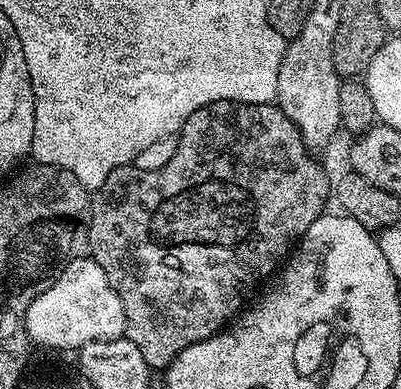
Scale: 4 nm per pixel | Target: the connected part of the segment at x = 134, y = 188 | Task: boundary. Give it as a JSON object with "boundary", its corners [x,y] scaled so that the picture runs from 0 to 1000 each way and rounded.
{"boundary":[[[539,262],[466,298],[446,337],[436,401],[426,401],[426,411],[416,411],[406,432],[367,442],[329,422],[299,427],[287,432],[287,442],[277,442],[277,452],[267,452],[259,473],[229,501],[222,545],[222,653],[242,671],[247,689],[267,699],[267,720],[277,740],[287,740],[307,781],[309,866],[322,869],[327,884],[347,895],[347,905],[357,905],[357,925],[367,925],[367,936],[384,954],[409,954],[456,895],[516,874],[529,859],[564,846],[566,830],[603,805],[613,784],[611,763],[638,740],[641,725],[656,722],[681,692],[688,697],[713,656],[733,640],[736,625],[761,604],[766,586],[776,586],[776,576],[786,576],[786,566],[813,548],[810,517],[818,509],[823,517],[825,509],[825,458],[820,468],[808,432],[768,393],[778,396],[751,355],[751,342],[698,272],[668,262]]]}

